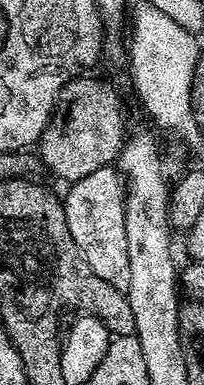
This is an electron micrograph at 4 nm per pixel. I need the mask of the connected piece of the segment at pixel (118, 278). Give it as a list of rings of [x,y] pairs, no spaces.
[[[109,166],[75,181],[69,187],[72,189],[62,196],[66,226],[70,226],[74,242],[80,247],[86,262],[90,262],[90,270],[94,270],[102,282],[110,282],[110,286],[123,293],[127,293],[130,286],[130,258],[126,258],[125,187],[124,177],[115,167]]]

